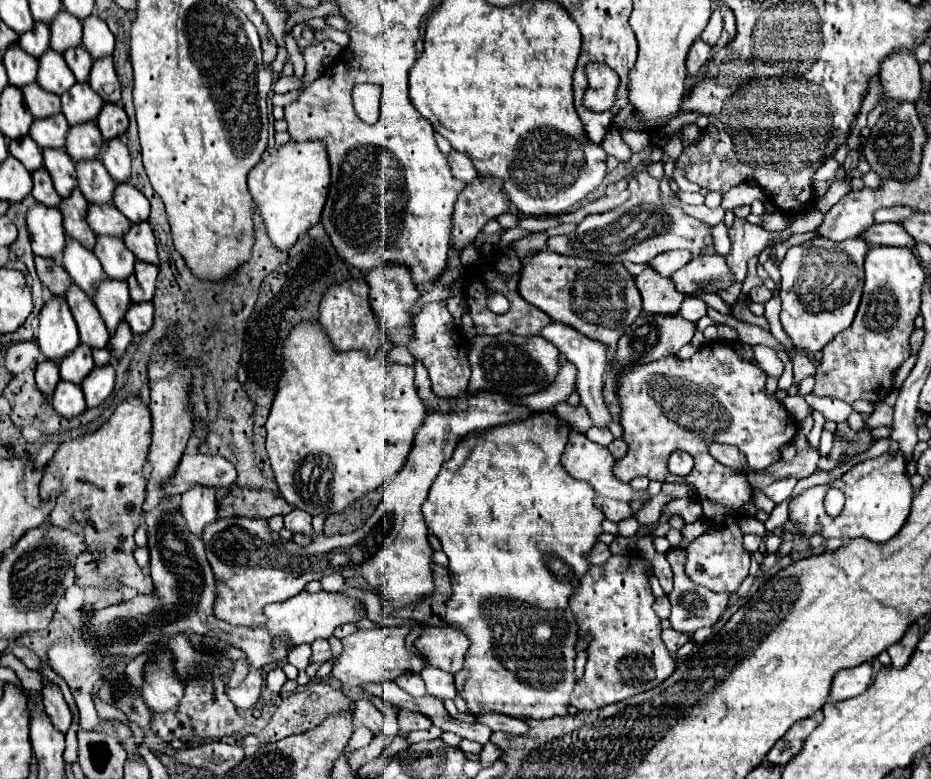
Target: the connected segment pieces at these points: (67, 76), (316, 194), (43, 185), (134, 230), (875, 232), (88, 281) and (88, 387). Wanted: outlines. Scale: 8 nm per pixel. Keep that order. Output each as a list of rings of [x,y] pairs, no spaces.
[[[49,49],[39,59],[37,85],[43,87],[45,91],[51,91],[53,95],[63,95],[65,91],[69,91],[69,87],[73,87],[73,83],[75,83],[75,77],[67,67],[63,55]]]
[[[321,141],[295,143],[279,147],[263,155],[263,159],[249,171],[249,193],[261,213],[267,237],[279,251],[289,251],[301,233],[319,223],[329,189],[329,159]]]
[[[37,169],[33,173],[33,191],[31,191],[31,195],[35,197],[37,203],[41,203],[45,207],[59,207],[61,205],[61,197],[53,189],[51,177],[45,169]]]
[[[149,223],[131,225],[129,233],[123,237],[123,243],[127,245],[127,249],[129,249],[139,261],[159,265],[157,245],[155,245],[155,237],[153,237],[153,231],[151,231]]]
[[[881,223],[865,231],[863,239],[871,245],[891,245],[891,247],[915,247],[915,239],[899,223]]]
[[[69,239],[65,251],[63,251],[63,267],[71,275],[71,281],[85,291],[87,297],[95,297],[95,291],[99,283],[105,279],[103,267],[93,255],[93,251],[85,249],[81,243],[75,243]]]
[[[111,365],[105,367],[95,367],[93,373],[89,373],[89,377],[81,383],[87,407],[99,407],[113,391],[115,387],[115,371]]]

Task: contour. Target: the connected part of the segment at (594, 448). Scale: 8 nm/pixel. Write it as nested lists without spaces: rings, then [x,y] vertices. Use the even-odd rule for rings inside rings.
[[[569,427],[569,443],[565,447],[565,453],[561,457],[561,465],[565,467],[565,471],[569,471],[569,475],[573,475],[573,479],[577,481],[585,481],[589,483],[597,495],[603,495],[603,497],[611,497],[611,499],[621,499],[621,501],[635,501],[635,499],[645,499],[647,497],[647,491],[643,493],[635,493],[631,491],[629,485],[625,483],[619,483],[615,477],[613,477],[613,463],[615,459],[611,457],[611,453],[607,453],[605,447],[597,445],[597,443],[591,443],[585,435],[577,433],[573,427]]]

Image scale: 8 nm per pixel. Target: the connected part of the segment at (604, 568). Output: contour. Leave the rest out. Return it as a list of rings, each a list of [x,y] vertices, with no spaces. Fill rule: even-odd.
[[[613,555],[605,565],[593,565],[587,575],[581,579],[579,591],[571,599],[571,611],[581,627],[583,633],[591,633],[593,641],[589,643],[589,659],[585,667],[585,675],[577,681],[571,705],[577,707],[579,711],[595,711],[601,709],[609,703],[617,703],[623,699],[629,699],[637,693],[649,691],[663,683],[675,669],[677,663],[667,651],[665,643],[661,643],[661,619],[653,611],[653,593],[647,581],[647,571],[651,569],[651,563],[645,561],[639,555]]]

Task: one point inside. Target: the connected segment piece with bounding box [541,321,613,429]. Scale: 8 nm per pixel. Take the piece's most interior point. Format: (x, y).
(590, 357)

